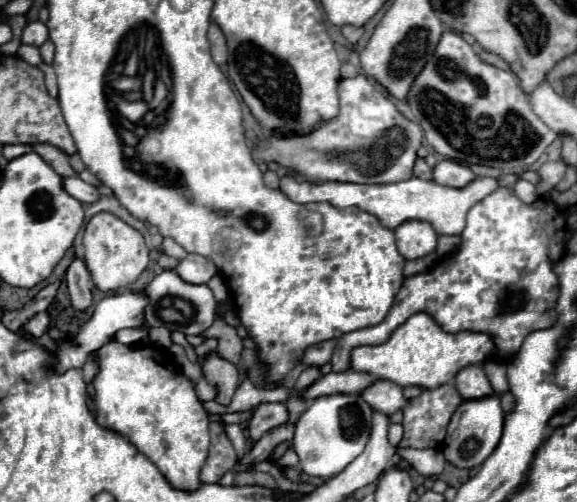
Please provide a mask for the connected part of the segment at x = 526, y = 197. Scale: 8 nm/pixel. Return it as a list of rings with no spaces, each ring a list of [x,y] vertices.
[[[520,180],[520,182],[514,186],[514,192],[516,192],[516,196],[518,196],[522,202],[526,202],[526,204],[532,204],[532,202],[536,202],[536,200],[540,198],[536,186],[530,184],[530,182],[526,182],[526,180]]]

